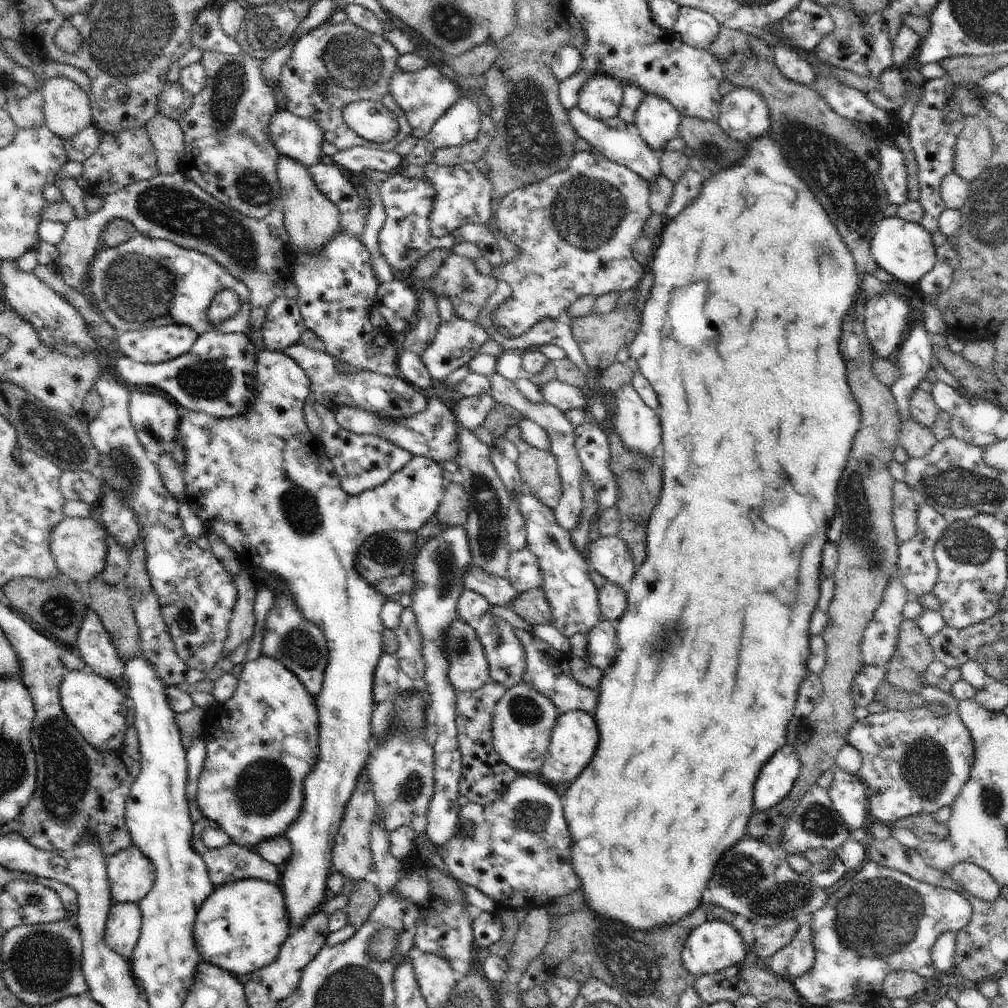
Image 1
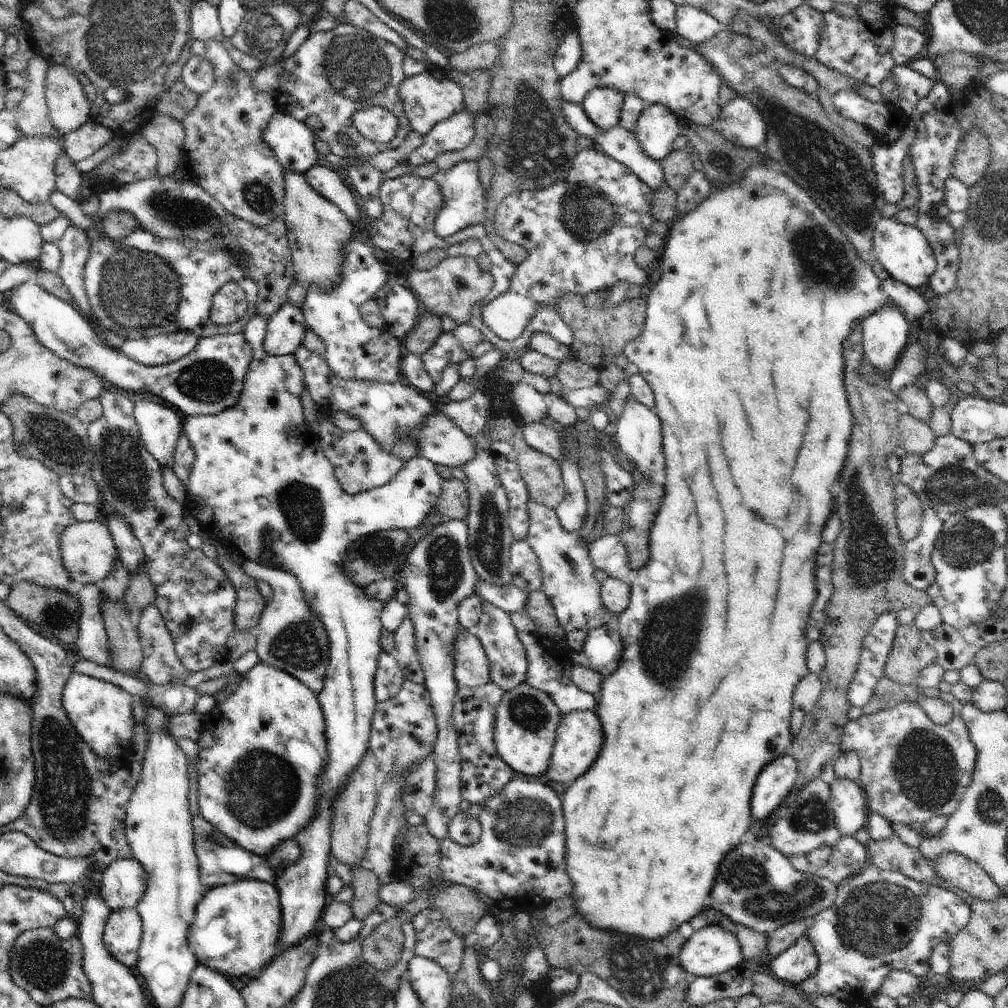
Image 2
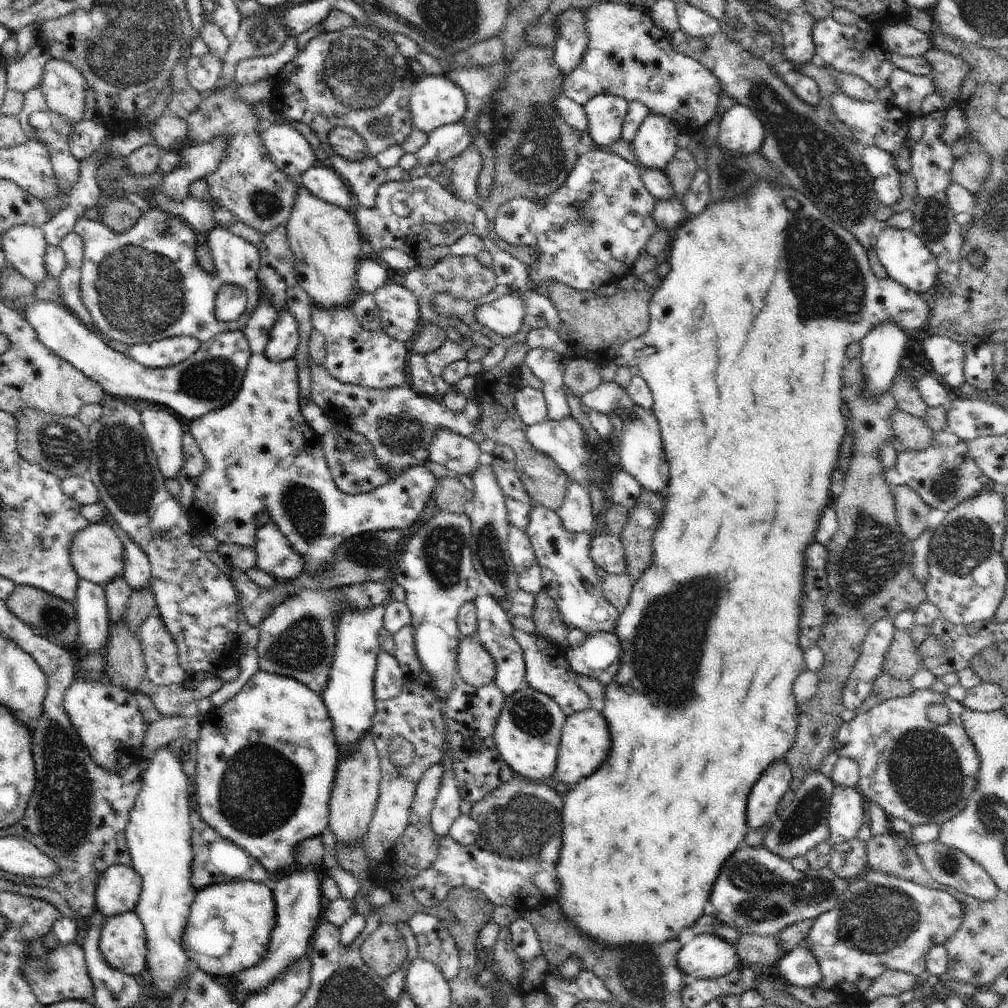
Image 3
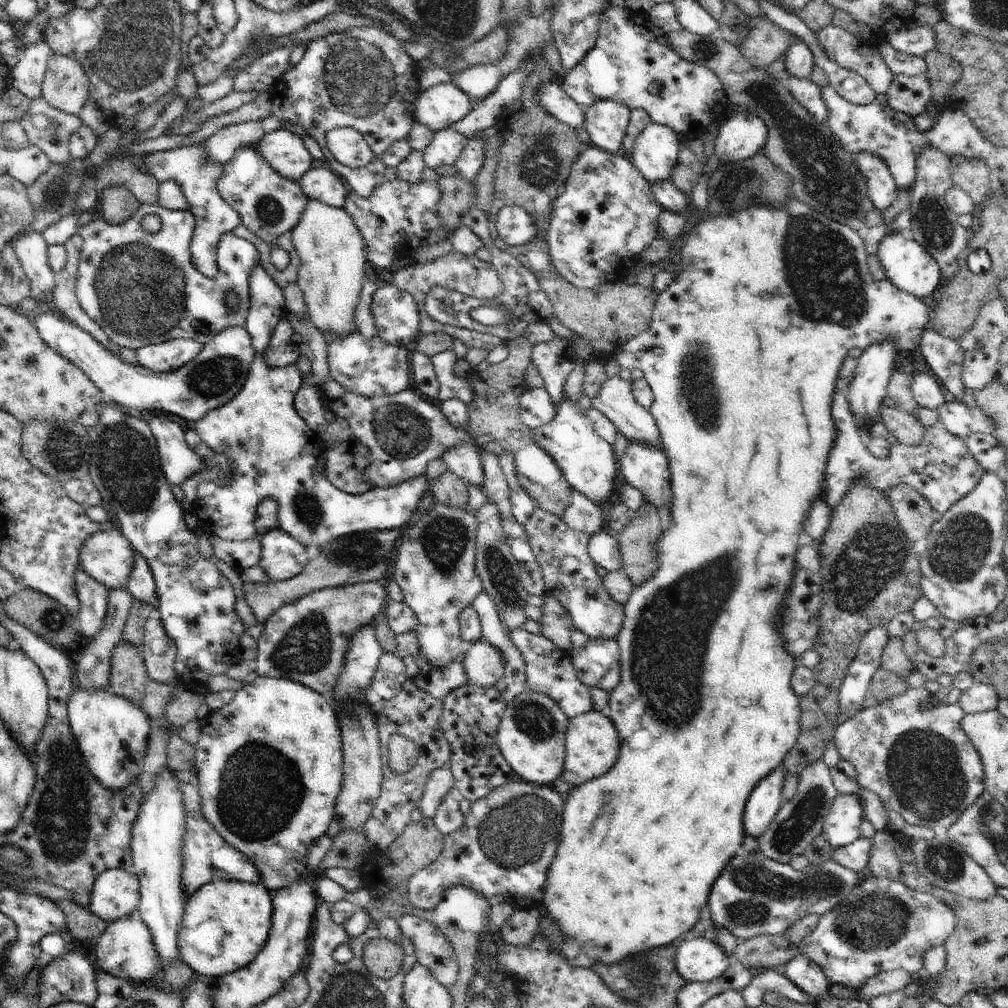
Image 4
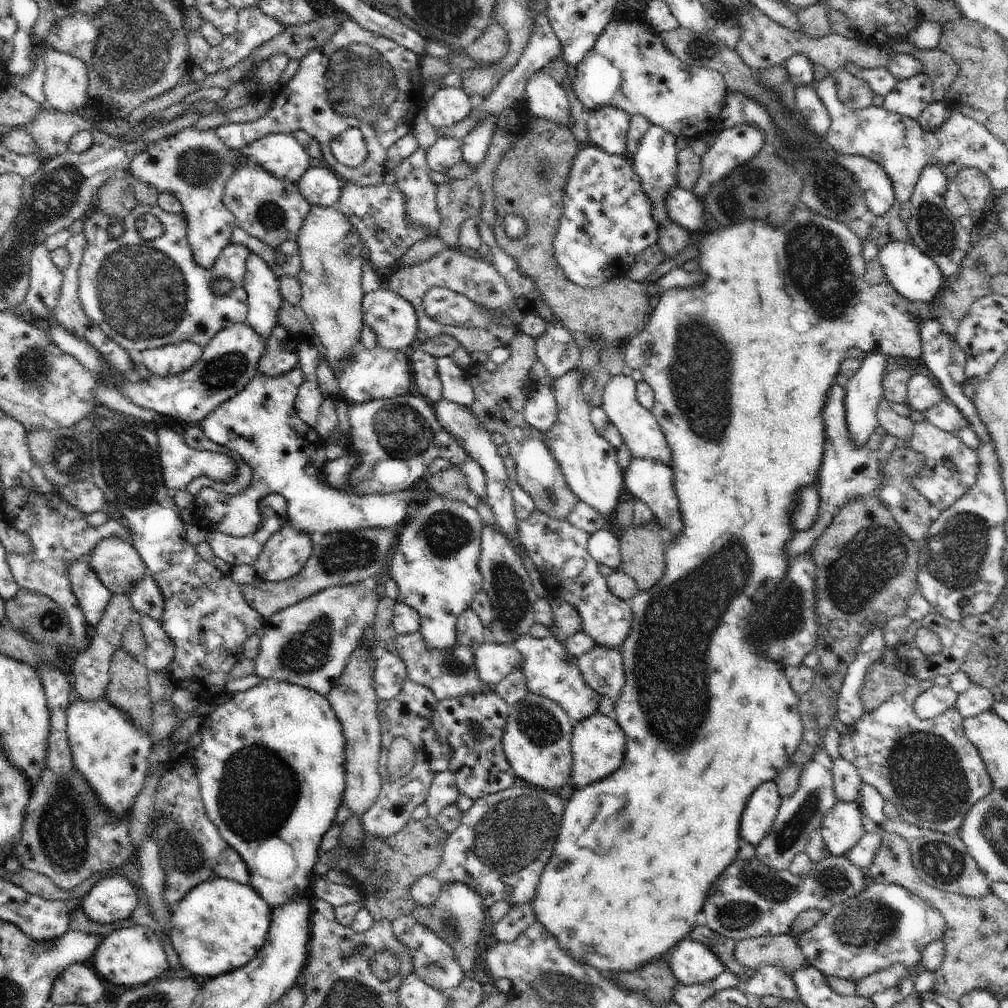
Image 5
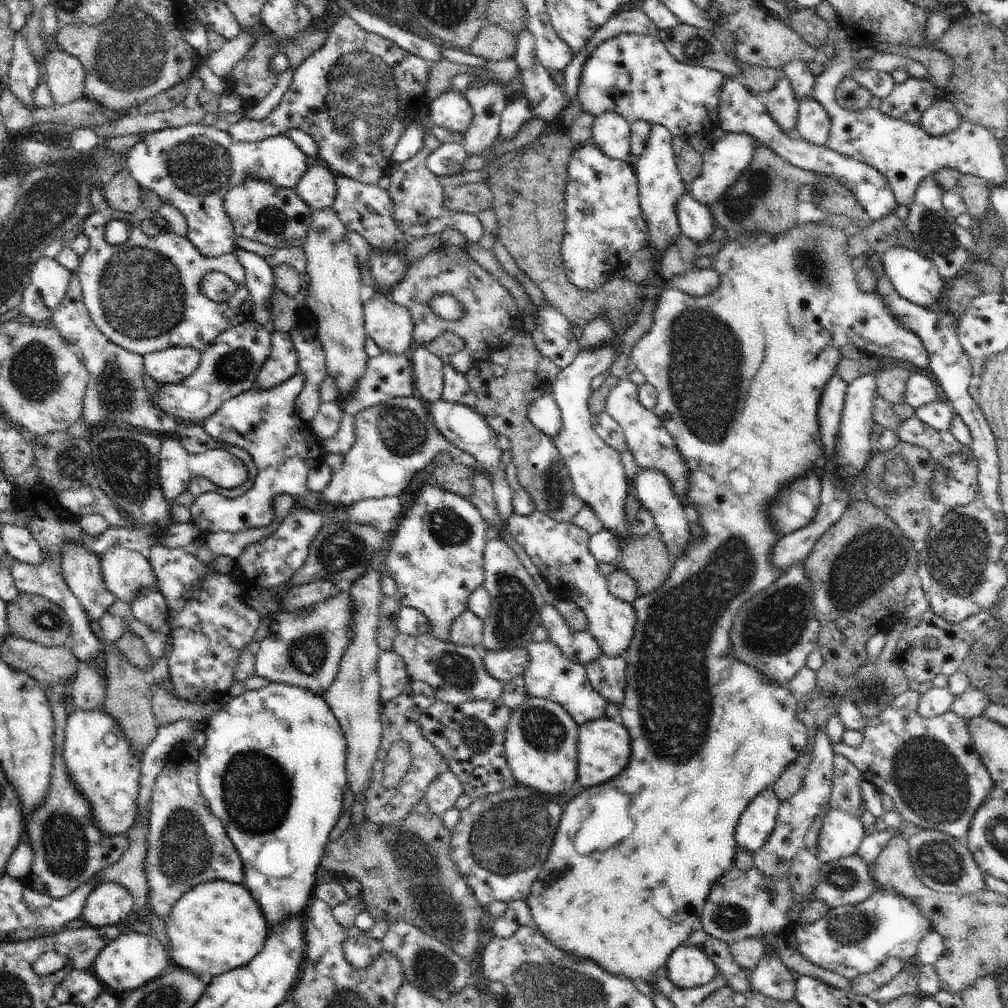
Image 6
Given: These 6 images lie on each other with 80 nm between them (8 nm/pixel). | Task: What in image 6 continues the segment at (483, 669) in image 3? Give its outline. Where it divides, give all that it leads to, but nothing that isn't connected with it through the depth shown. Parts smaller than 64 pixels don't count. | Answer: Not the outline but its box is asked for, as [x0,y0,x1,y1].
[483,647,529,683]

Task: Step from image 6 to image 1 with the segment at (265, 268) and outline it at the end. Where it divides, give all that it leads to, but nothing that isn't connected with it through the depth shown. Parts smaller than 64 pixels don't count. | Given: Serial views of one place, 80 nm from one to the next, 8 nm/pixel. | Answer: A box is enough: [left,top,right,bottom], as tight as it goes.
[176,348,447,933]

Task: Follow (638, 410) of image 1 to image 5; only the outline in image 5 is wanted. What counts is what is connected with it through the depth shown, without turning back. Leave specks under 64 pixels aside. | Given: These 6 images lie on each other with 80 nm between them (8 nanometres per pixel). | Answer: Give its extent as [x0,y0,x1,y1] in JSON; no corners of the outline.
[625,459,684,538]

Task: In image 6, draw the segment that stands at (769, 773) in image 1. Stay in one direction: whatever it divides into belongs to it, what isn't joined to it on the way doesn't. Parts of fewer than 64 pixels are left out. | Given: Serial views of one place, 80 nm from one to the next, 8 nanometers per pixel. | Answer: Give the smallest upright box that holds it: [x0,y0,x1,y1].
[736,788,780,854]

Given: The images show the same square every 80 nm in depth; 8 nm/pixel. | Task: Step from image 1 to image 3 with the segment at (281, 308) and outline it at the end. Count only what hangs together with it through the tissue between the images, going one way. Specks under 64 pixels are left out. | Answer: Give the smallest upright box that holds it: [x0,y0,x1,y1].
[265,308,300,362]

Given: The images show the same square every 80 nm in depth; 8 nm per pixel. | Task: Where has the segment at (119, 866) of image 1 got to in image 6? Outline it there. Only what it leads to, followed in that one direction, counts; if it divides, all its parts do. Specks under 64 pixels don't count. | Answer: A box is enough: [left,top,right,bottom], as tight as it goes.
[81,883,135,927]

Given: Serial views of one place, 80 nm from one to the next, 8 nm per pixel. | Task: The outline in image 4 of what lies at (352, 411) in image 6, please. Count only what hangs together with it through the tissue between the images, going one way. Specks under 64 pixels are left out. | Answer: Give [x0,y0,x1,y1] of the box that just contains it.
[327,331,412,396]

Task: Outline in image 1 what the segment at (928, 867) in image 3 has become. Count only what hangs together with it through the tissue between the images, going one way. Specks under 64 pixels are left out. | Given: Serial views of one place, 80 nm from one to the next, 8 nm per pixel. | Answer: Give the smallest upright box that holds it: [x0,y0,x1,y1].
[948,862,1001,902]

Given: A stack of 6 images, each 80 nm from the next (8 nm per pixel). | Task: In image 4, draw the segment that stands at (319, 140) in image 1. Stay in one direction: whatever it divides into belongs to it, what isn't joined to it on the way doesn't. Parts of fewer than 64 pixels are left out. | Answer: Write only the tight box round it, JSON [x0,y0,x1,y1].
[254,128,314,182]

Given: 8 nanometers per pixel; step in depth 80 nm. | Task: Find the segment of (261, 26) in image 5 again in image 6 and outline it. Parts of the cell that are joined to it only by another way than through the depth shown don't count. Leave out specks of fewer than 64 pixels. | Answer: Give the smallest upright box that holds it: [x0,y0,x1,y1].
[204,29,253,78]

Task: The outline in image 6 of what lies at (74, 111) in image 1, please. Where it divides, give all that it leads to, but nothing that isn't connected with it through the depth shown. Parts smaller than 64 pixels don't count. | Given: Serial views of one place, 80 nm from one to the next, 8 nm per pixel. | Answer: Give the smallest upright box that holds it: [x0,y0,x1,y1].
[42,48,86,106]

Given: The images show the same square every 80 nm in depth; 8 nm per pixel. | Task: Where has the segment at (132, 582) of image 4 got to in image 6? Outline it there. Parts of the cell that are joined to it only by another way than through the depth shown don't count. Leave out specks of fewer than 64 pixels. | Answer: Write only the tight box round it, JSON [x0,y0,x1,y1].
[131,592,169,631]

